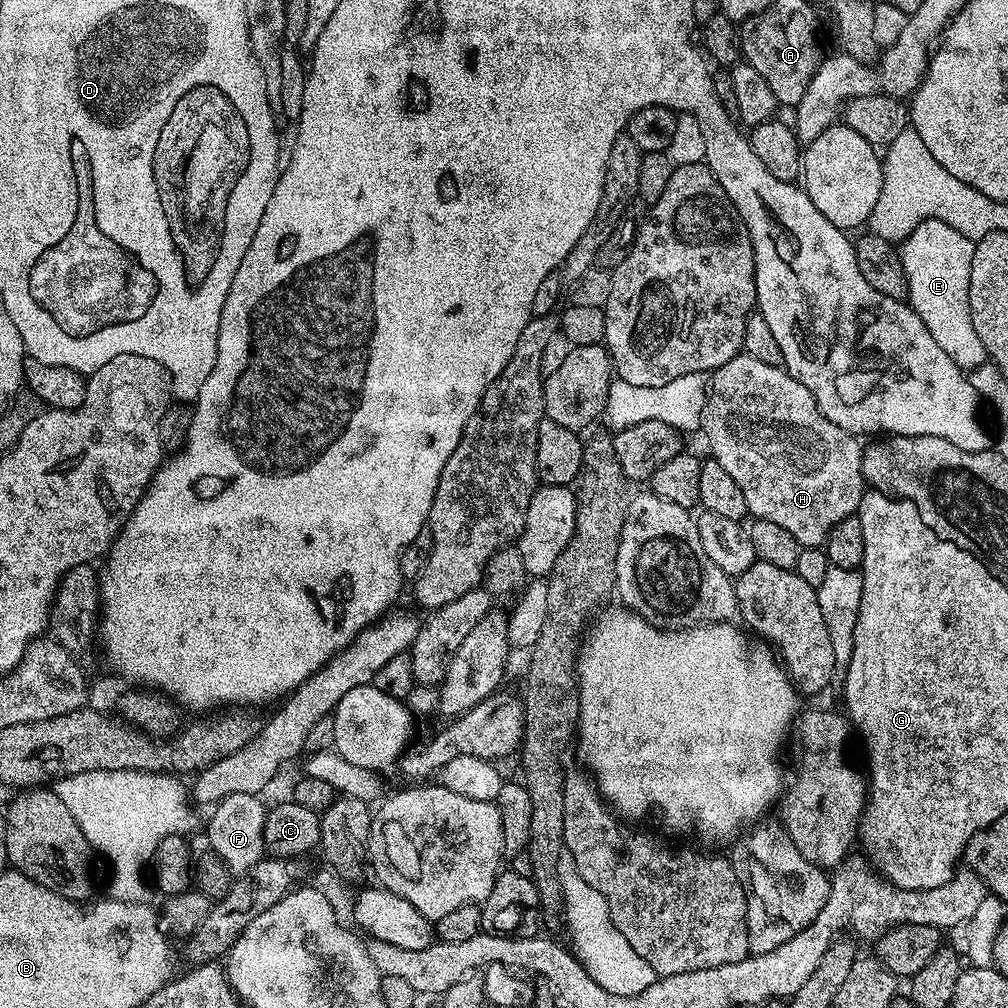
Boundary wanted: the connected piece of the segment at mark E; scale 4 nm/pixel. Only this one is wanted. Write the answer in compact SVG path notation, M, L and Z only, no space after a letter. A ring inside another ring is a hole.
M943 226L915 228L899 245L902 270L906 270L908 283L907 303L911 304L918 318L926 322L926 330L930 330L934 342L950 354L950 362L965 370L982 366L988 360L986 346L982 346L982 338L978 338L978 330L974 330L968 301L970 266L974 262L975 249L970 238Z

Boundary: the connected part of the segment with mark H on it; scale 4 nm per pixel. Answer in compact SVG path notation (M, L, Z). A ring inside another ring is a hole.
M741 354L730 358L730 362L726 362L726 366L711 373L708 401L704 407L702 421L703 432L705 438L708 439L708 448L712 451L709 452L711 459L716 460L718 466L723 466L732 475L734 482L738 482L743 496L746 497L749 513L757 520L769 520L776 523L777 526L782 526L789 534L794 534L794 538L803 547L821 547L827 540L830 530L834 530L834 526L838 526L838 522L842 522L842 518L850 518L859 513L860 503L866 491L864 471L862 470L864 448L861 441L851 432L842 430L842 426L834 426L834 422L830 422L830 418L826 418L826 414L822 414L822 410L818 410L818 402L814 402L814 394L810 394L810 390L806 390L806 386L802 386L802 382L795 380L783 367L775 368L774 365L767 364L766 361L759 360L756 356Z

